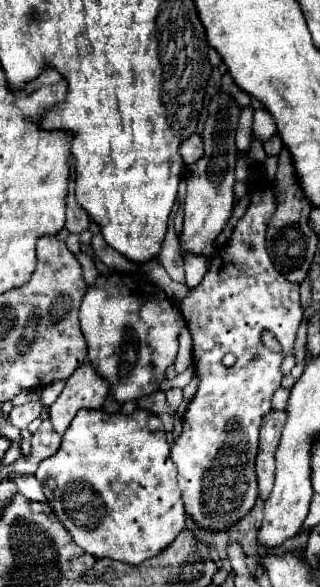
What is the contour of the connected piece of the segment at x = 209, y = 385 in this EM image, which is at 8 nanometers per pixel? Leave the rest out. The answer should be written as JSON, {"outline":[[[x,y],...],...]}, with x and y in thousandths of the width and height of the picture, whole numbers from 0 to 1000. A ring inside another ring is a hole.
{"outline":[[[800,320],[788,330],[788,348],[769,368],[744,378],[731,392],[731,409],[706,416],[706,422],[681,426],[656,440],[656,457],[606,494],[556,514],[581,555],[594,559],[606,583],[606,627],[625,641],[625,658],[613,675],[600,678],[581,705],[569,709],[575,733],[550,756],[538,760],[538,784],[556,794],[556,818],[569,831],[569,848],[581,862],[581,876],[606,886],[619,899],[694,906],[756,886],[806,848],[794,784],[806,770],[806,736],[819,712],[850,698],[850,671],[875,661],[881,634],[875,620],[888,606],[919,600],[925,562],[944,549],[944,521],[938,521],[938,487],[881,477],[856,453],[844,450],[831,429],[831,375],[856,354],[850,320]],[[844,562],[875,586],[875,600],[856,600],[819,586],[819,566]],[[725,600],[744,613],[725,627],[694,620],[700,603]]]}

